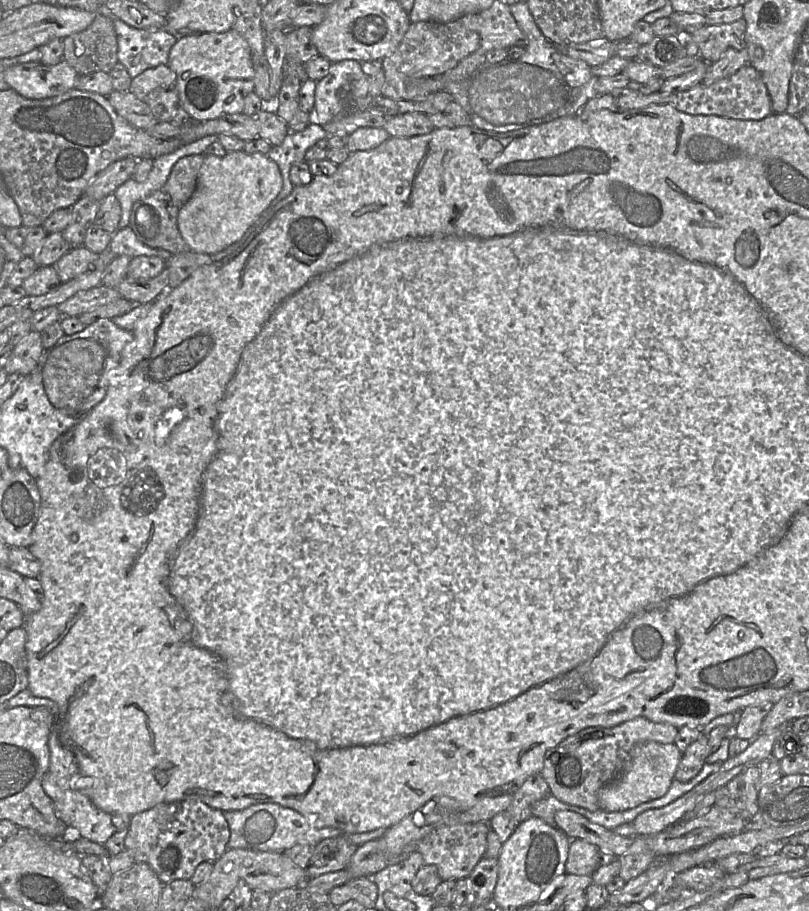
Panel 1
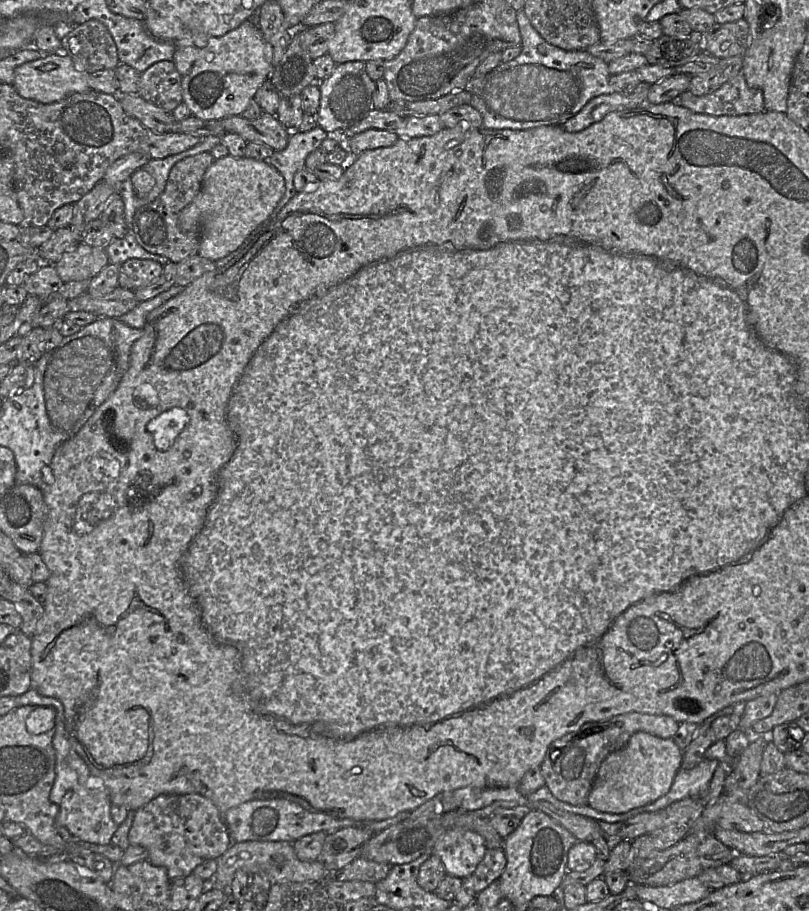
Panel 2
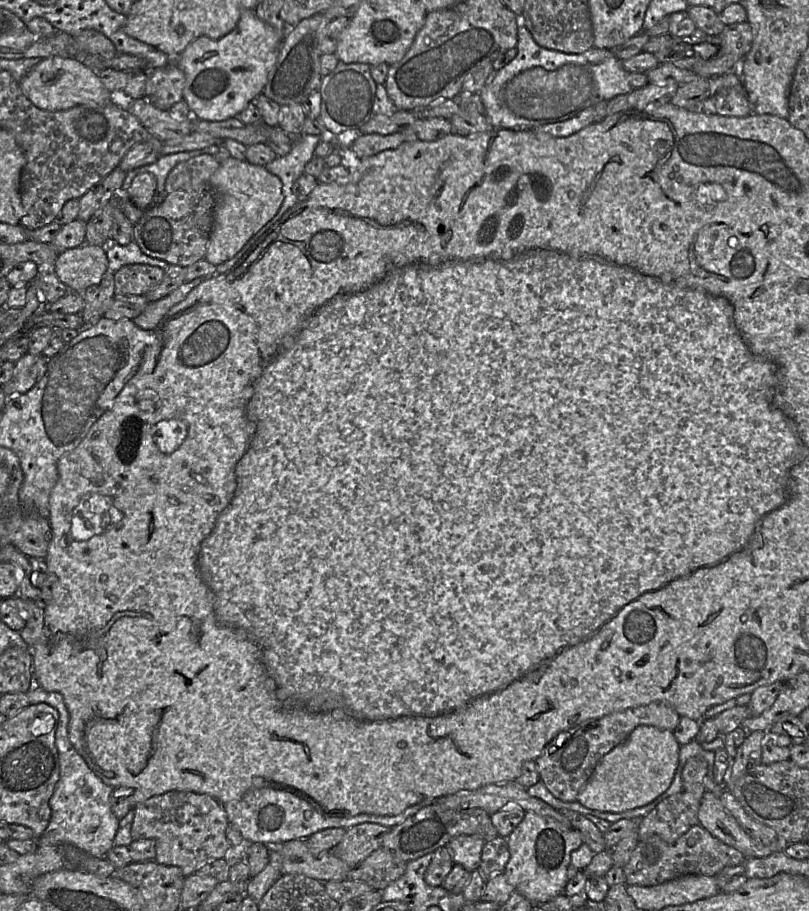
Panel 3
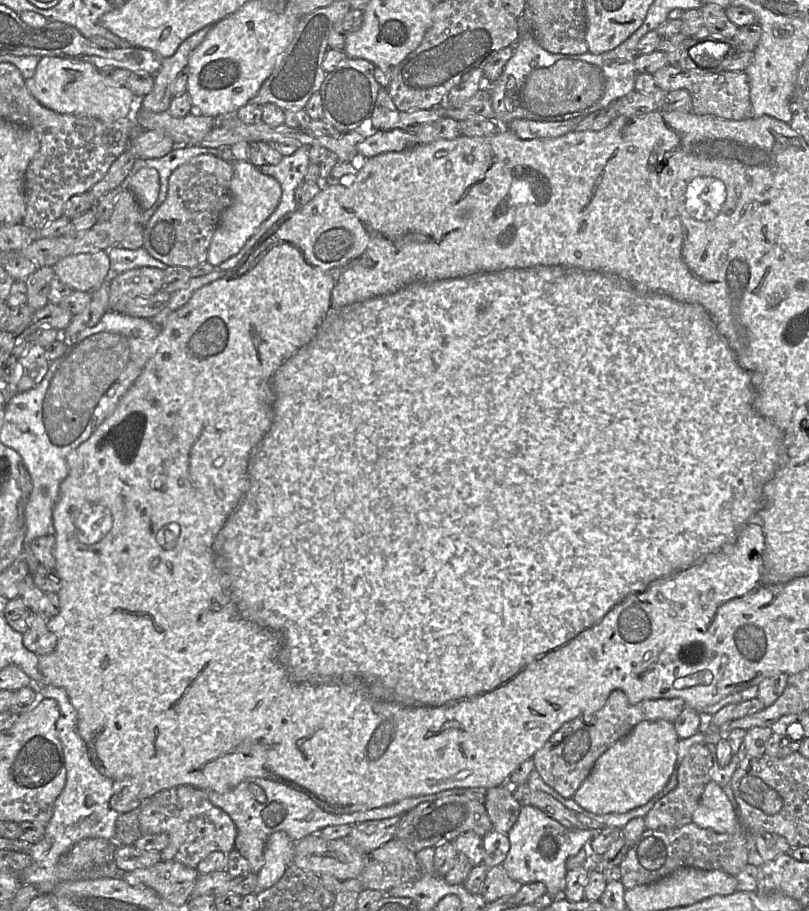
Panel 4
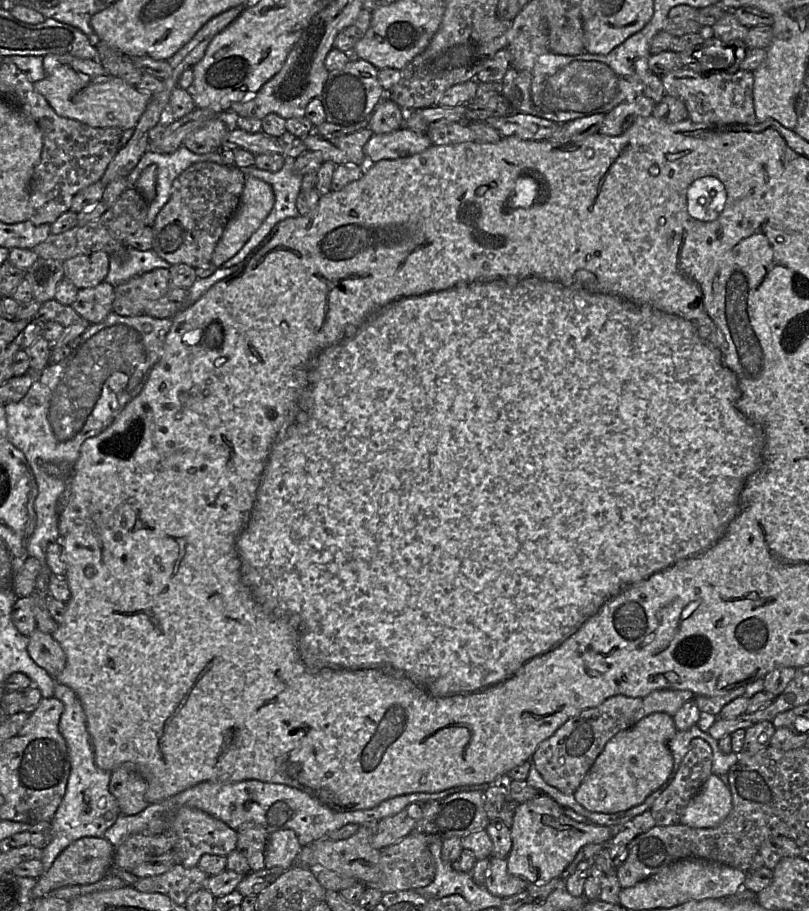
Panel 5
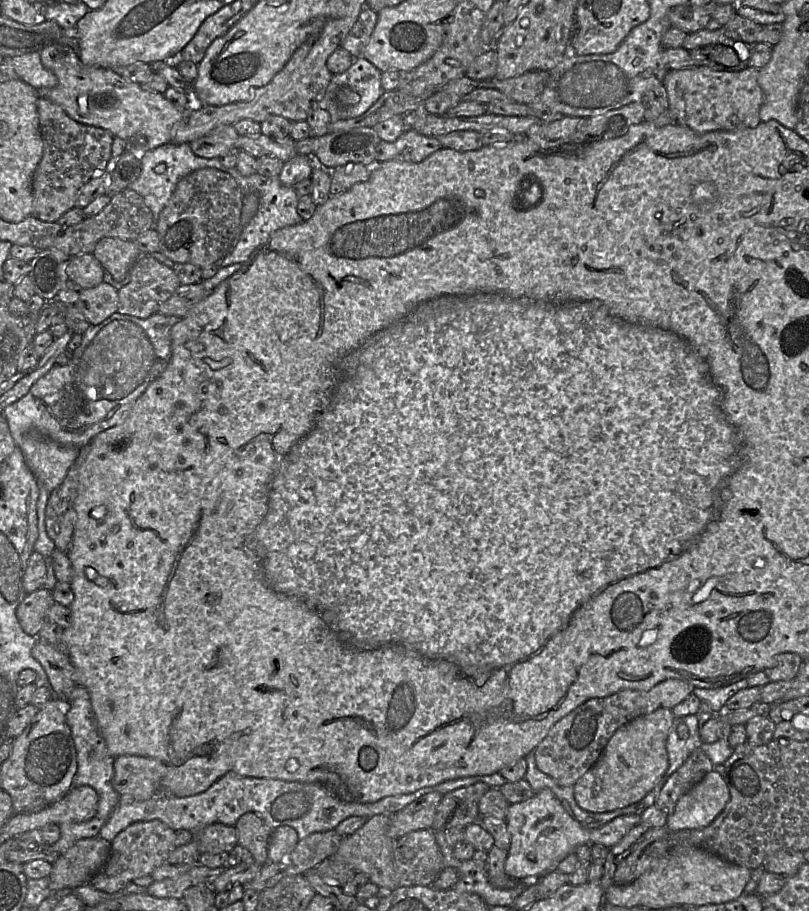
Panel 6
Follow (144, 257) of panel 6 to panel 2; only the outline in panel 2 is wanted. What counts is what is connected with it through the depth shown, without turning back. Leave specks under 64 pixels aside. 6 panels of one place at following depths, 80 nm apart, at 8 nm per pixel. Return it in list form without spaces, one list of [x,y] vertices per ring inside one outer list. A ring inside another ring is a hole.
[[[132,258],[125,261],[118,277],[118,286],[134,291],[147,286],[157,279],[163,271],[163,266],[157,261]]]

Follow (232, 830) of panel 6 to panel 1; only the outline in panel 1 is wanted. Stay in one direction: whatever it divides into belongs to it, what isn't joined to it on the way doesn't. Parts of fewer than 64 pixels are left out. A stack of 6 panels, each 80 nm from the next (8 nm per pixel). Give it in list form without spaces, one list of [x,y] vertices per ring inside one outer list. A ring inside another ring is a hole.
[[[198,798],[161,803],[130,819],[124,840],[125,850],[131,851],[136,863],[150,866],[163,884],[190,879],[202,862],[214,863],[227,850],[230,837],[223,811],[212,808]]]

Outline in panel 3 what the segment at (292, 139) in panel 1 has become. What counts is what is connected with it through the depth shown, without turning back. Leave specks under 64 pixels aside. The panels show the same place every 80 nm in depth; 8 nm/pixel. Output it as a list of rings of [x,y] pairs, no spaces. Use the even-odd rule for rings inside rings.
[[[299,135],[293,138],[292,149],[288,154],[277,156],[272,162],[265,165],[270,173],[278,176],[282,181],[283,202],[275,217],[250,240],[247,246],[252,244],[257,236],[272,223],[278,221],[288,209],[298,202],[293,192],[293,184],[304,173],[306,164],[314,156],[314,150],[321,140],[320,135]]]

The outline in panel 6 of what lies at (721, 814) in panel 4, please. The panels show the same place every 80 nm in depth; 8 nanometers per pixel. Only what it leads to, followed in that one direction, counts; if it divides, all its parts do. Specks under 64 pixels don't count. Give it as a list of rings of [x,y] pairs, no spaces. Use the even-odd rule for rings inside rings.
[[[713,769],[679,798],[666,827],[671,831],[704,828],[718,817],[729,800],[730,791],[724,777]]]

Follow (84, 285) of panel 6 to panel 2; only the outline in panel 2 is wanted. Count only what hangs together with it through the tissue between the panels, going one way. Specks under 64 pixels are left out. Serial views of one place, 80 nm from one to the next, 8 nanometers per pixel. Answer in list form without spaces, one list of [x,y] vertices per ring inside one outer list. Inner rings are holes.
[[[83,242],[63,253],[54,265],[63,283],[91,280],[109,265],[105,249],[92,247]]]

